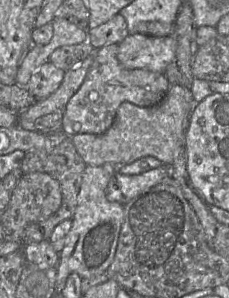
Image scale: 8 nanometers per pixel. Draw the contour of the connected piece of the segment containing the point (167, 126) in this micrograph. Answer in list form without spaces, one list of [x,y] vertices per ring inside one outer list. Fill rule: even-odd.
[[[172,84],[163,100],[152,107],[122,103],[112,126],[103,134],[81,133],[72,136],[78,154],[89,166],[111,164],[120,167],[145,156],[153,156],[170,168],[180,147],[185,144],[189,118],[196,102],[190,88]]]

